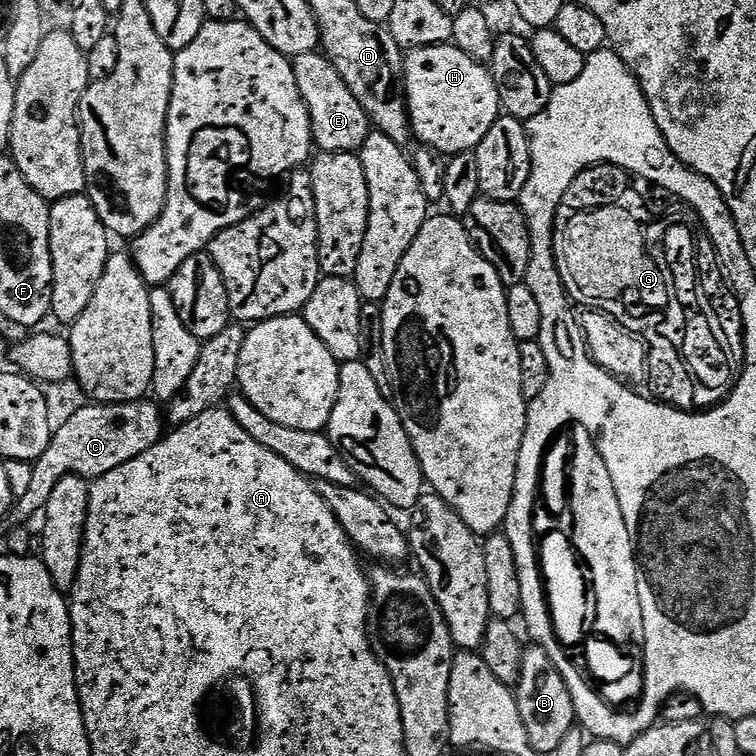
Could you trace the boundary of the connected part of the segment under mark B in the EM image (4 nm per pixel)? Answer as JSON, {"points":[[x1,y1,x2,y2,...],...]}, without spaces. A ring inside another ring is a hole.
{"points":[[539,646,525,647,520,682,515,685,514,695,533,753,556,753,558,746,562,746,562,738,566,738,566,734,570,734,570,730,577,727,578,721,574,698,562,678,560,664,549,649]]}

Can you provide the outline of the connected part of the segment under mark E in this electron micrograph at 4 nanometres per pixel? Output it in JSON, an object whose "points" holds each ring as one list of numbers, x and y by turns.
{"points":[[317,50,295,57,292,69,294,78,298,78,298,90,308,107,315,147,321,152,359,153,368,137,370,121,332,61,323,51]]}

